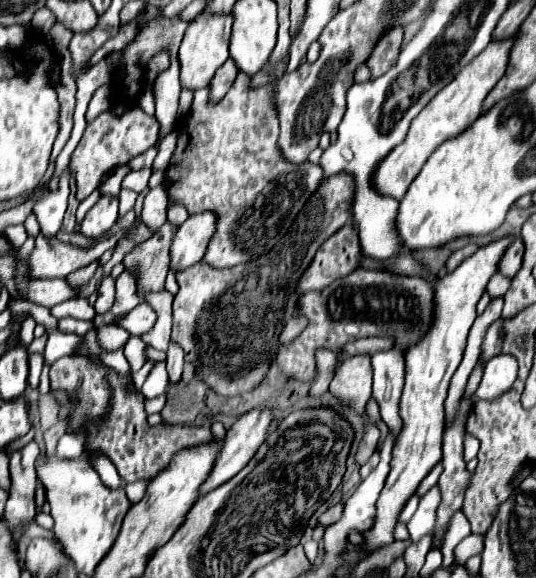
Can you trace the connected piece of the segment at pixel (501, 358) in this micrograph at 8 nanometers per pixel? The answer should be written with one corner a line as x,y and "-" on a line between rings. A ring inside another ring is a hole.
498,354
486,362
478,390
472,396
473,404
478,400
496,400
514,384
518,374
518,360
510,354

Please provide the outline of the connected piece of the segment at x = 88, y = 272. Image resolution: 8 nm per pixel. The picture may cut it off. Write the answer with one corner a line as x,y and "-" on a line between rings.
99,260
94,261
91,264
89,264
85,267
82,267
82,268
76,270
75,272
70,273
66,277
66,281
68,282
70,287
72,289
76,289
77,287
88,282
92,278
92,276
94,275
96,270
98,269
98,267
99,267
98,262
99,262

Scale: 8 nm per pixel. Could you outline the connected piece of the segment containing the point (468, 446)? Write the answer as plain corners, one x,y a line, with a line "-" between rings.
468,432
464,434
464,461
468,463
477,456
479,450
479,442
474,436
470,436

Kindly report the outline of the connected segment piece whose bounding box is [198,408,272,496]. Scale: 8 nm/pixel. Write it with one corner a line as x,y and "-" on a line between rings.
254,408
248,414
240,416
236,420
236,424
228,430
228,434
226,434
226,438
222,442
222,448
218,452
218,458
216,458
208,478
202,482
202,488
198,488
198,496
204,496
206,492
210,492
210,490
218,488
220,484
228,482
230,478
234,478
246,466
246,462
256,454
260,444
266,440
266,432
268,432
270,424
272,424
272,414
266,408

